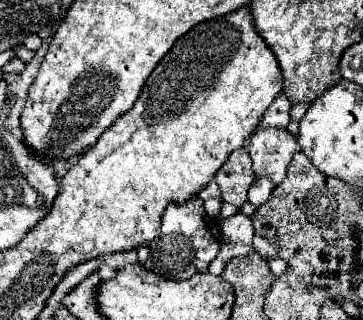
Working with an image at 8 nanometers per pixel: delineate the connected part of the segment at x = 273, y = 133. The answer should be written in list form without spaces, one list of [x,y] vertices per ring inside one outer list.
[[[257,128],[249,140],[249,154],[253,160],[253,172],[257,178],[267,176],[275,184],[285,178],[287,164],[291,156],[299,150],[299,144],[291,132],[285,128]]]

